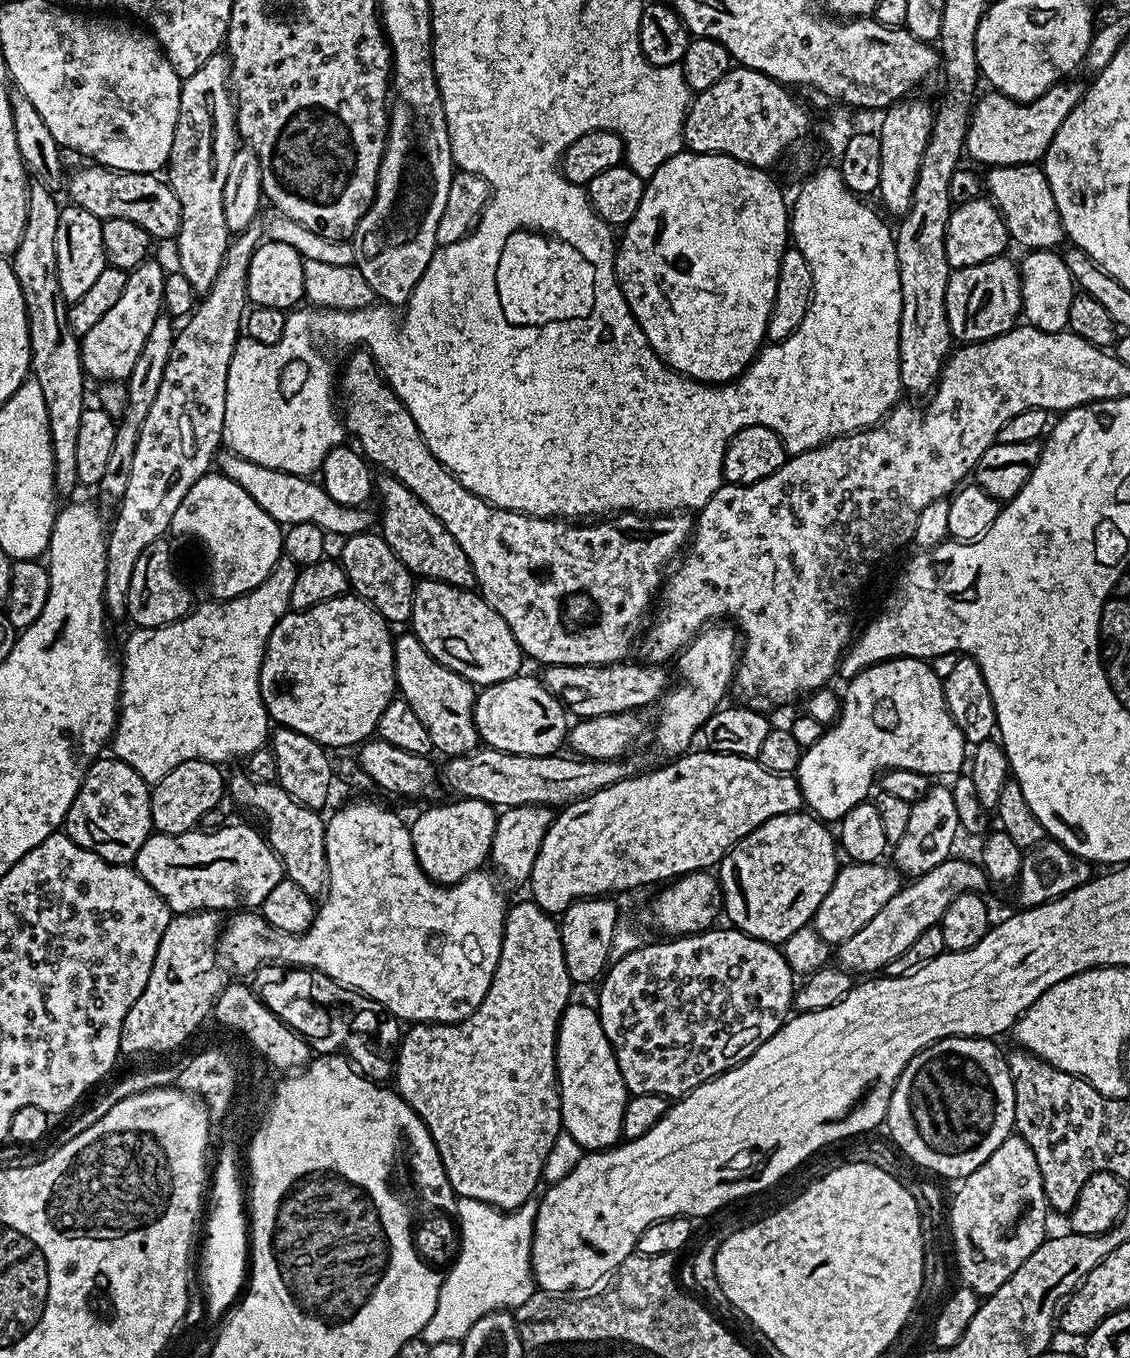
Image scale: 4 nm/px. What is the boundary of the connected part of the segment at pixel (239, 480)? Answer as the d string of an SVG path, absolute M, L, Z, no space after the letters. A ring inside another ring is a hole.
M227 450L216 456L214 464L221 475L242 486L250 498L281 526L310 522L325 534L332 535L333 532L339 538L366 532L373 527L371 507L342 506L342 502L334 502L334 498L330 498L330 494L326 494L326 490L315 479L295 476L270 466L258 466L258 462L250 462Z

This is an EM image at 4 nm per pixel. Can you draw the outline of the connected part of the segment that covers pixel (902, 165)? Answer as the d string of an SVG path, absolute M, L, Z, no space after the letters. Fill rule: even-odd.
M916 98L898 100L883 109L881 116L884 117L878 127L882 146L882 178L878 197L884 203L883 211L889 217L900 218L908 211L914 198L914 182L918 182L918 166L922 166L922 154L926 154L926 142L932 133L933 105L928 105L924 100L912 99Z

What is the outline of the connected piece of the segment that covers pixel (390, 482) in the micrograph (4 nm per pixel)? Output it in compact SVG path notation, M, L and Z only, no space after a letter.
M384 474L378 480L378 492L384 495L384 540L398 554L400 559L413 577L420 580L437 580L446 582L455 588L476 588L476 575L470 566L470 558L466 558L466 550L458 546L456 539L449 534L446 526L406 485L398 478Z

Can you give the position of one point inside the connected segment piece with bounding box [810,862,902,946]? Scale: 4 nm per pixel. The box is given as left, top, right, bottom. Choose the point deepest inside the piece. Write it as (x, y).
(860, 890)

